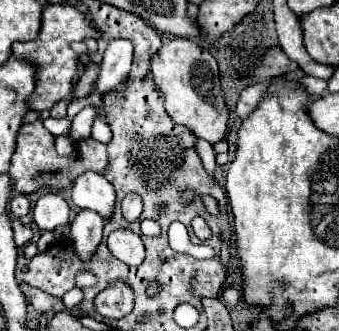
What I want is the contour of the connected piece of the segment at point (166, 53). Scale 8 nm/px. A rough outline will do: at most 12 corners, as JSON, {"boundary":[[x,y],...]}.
{"boundary":[[187,38],[153,54],[173,122],[211,144],[229,112],[217,60]]}

